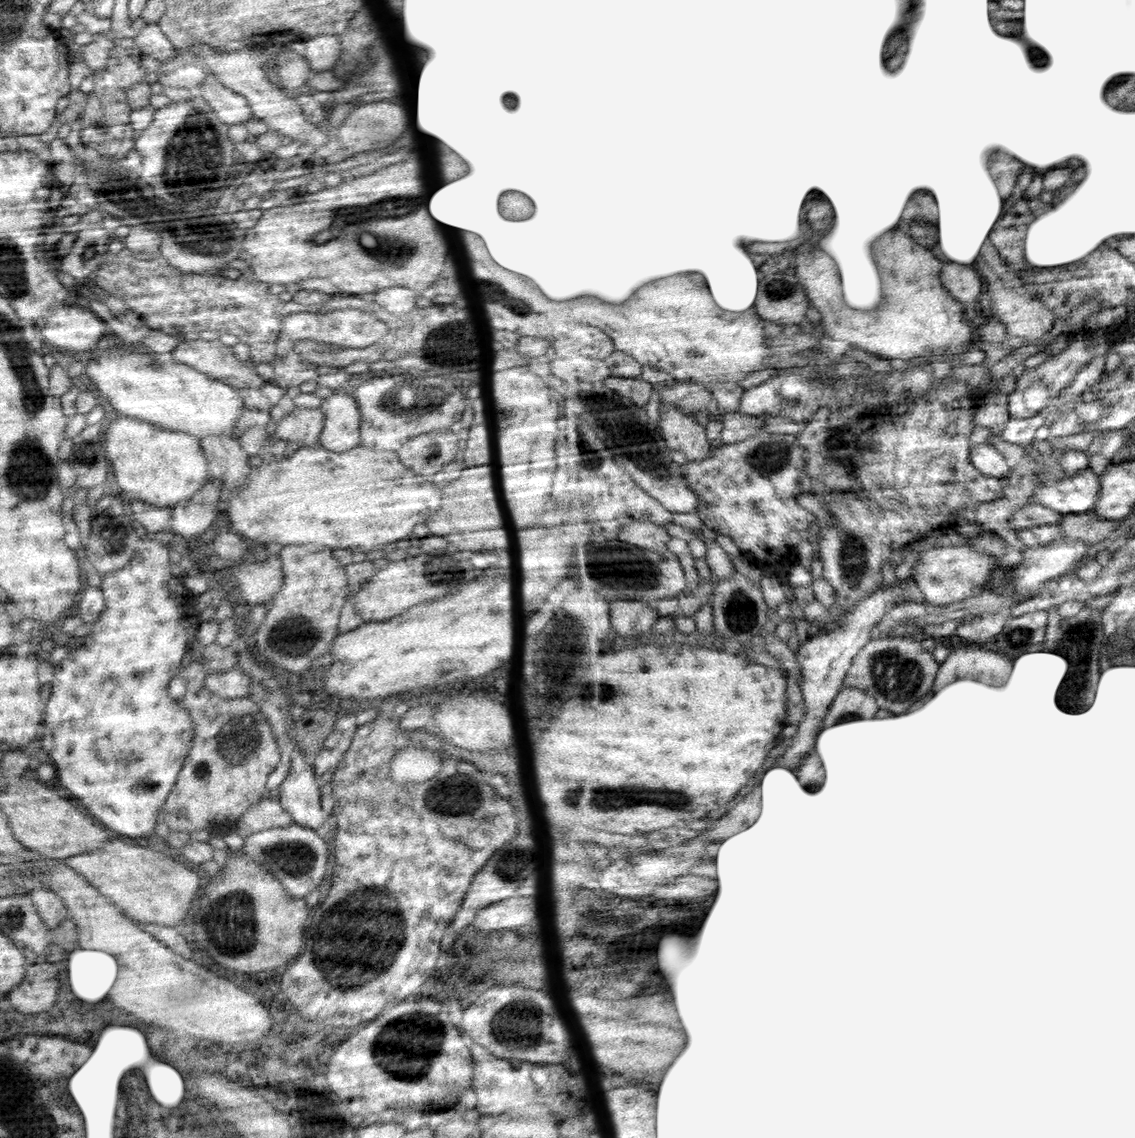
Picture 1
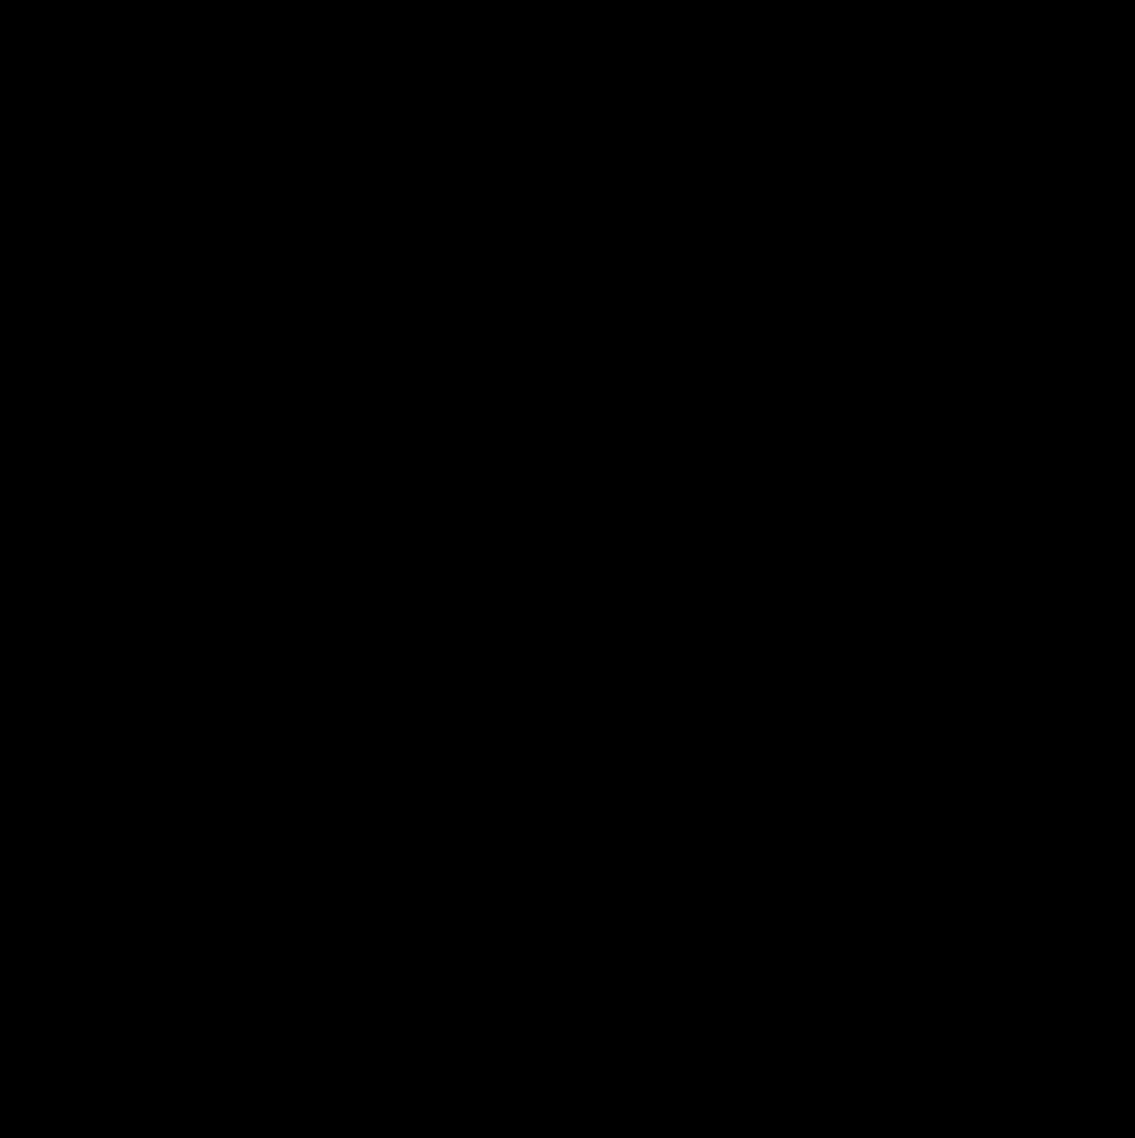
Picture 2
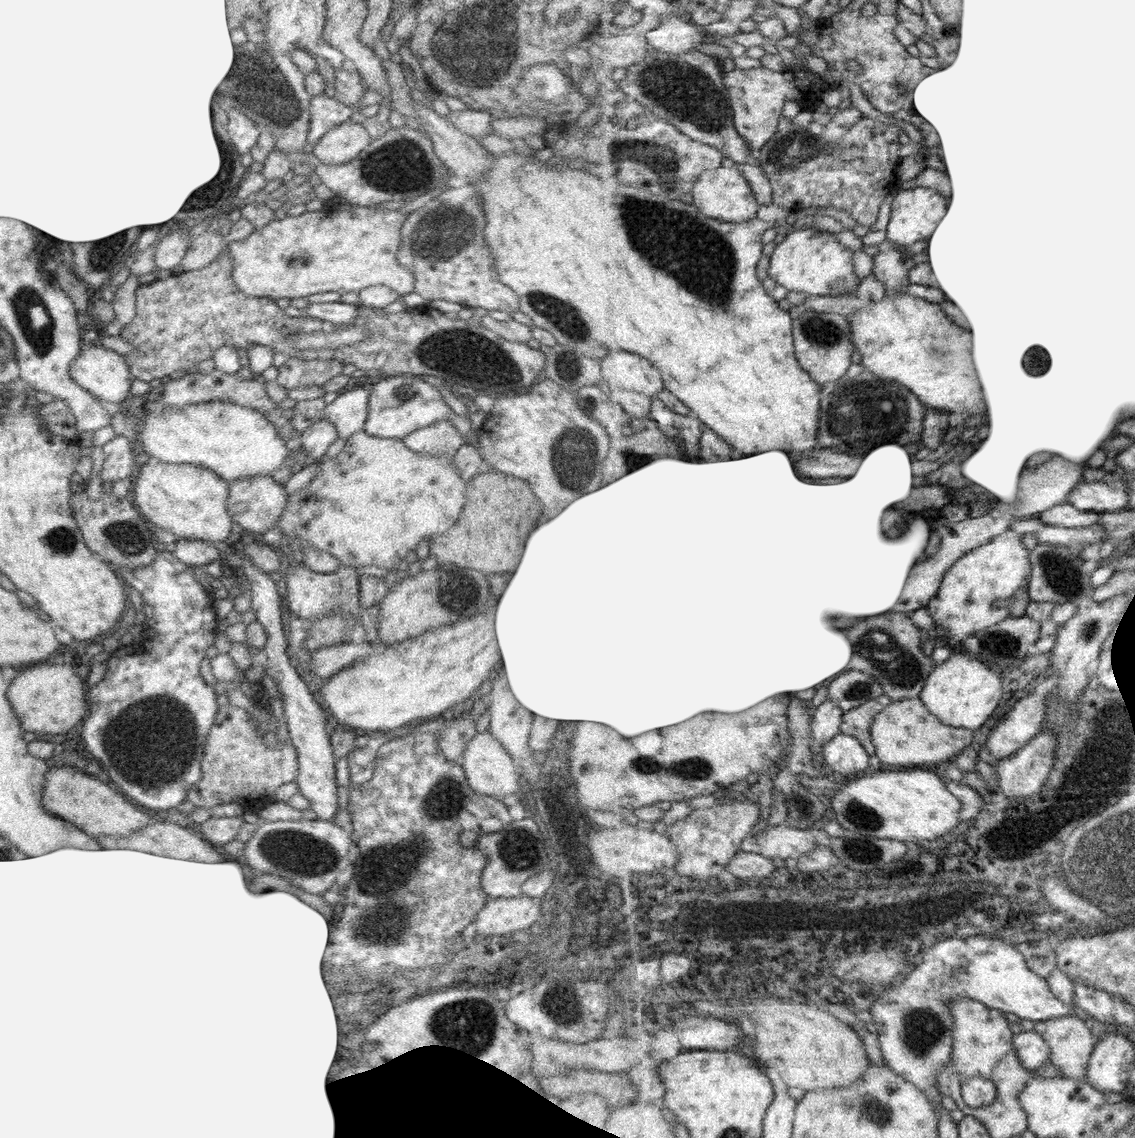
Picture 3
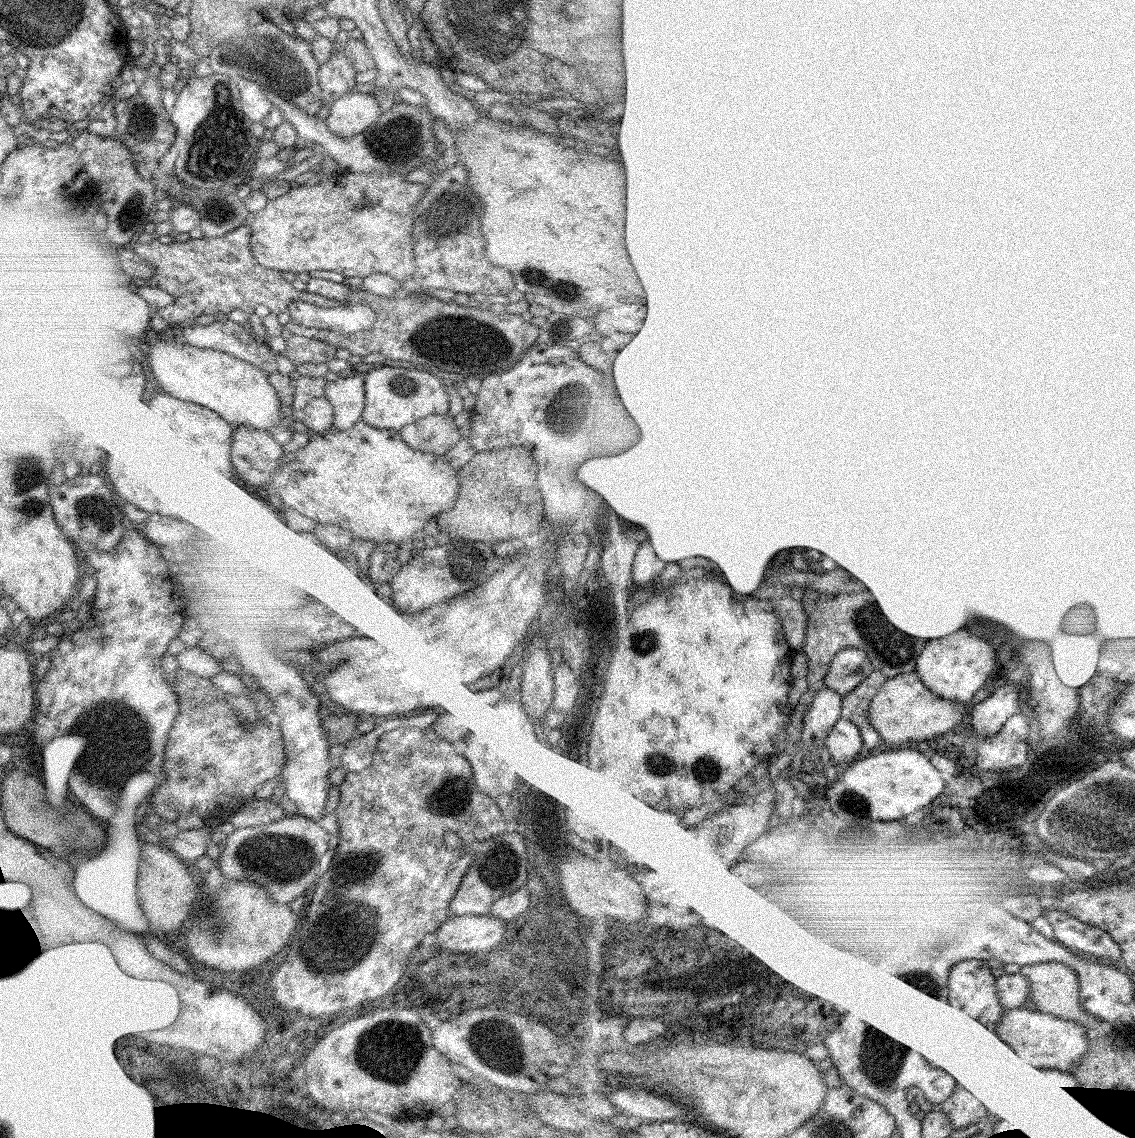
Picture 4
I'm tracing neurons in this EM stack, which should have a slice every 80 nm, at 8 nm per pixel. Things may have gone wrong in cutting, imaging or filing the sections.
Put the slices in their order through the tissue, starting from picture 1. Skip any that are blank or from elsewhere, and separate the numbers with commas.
1, 4, 3

